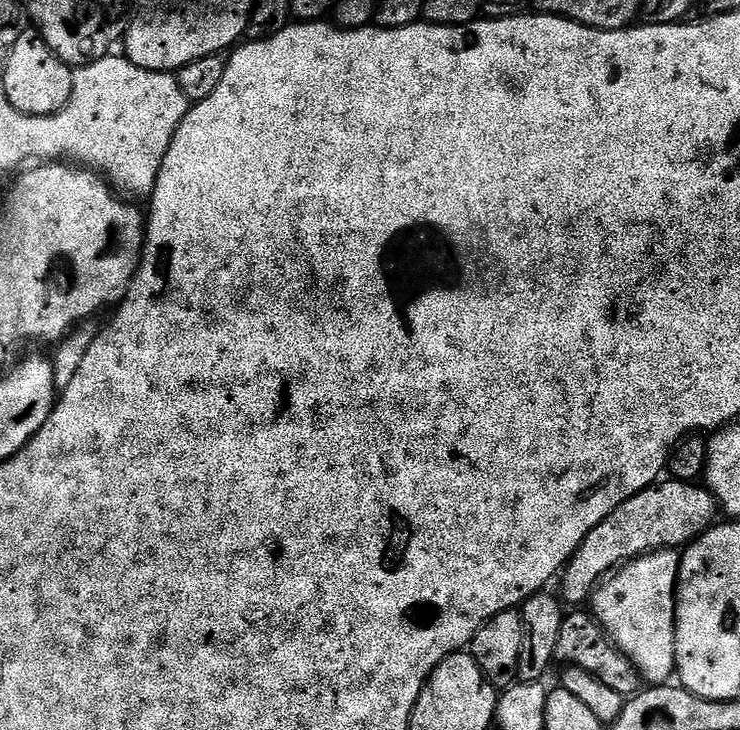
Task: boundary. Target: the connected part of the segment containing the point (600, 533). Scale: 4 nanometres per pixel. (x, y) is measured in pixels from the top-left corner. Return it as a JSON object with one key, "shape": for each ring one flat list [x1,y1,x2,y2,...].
{"shape":[[661,479,634,494,634,498,622,502,614,514,598,522,598,526,586,534,582,546,572,555,558,580,558,592,563,603,568,606,587,605,592,593,613,570,648,552,660,552,664,548,683,549,708,531,717,520,716,497,707,487,687,480]]}

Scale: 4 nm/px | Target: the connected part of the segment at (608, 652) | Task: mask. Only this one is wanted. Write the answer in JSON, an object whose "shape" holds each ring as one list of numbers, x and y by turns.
{"shape":[[572,610,565,615,562,630,558,630,556,660,562,662,561,665,581,668,586,670,586,674,594,674,598,682,606,682,606,686,618,690,618,694,622,694,625,698,631,698,641,691,640,671,604,633,604,627,597,622,591,611]]}

